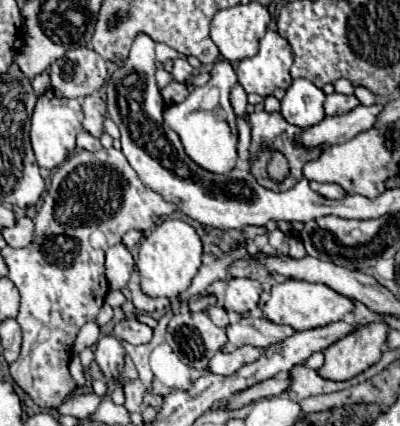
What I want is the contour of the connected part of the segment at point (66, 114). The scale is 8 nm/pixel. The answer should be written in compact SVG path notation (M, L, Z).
M48 89L38 97L38 103L32 113L30 141L36 155L36 163L40 169L56 169L62 161L66 161L76 151L76 135L82 131L82 107L78 99L66 99L56 89Z

